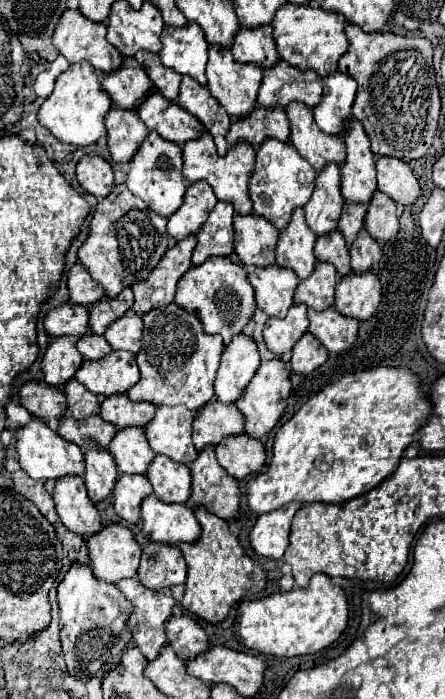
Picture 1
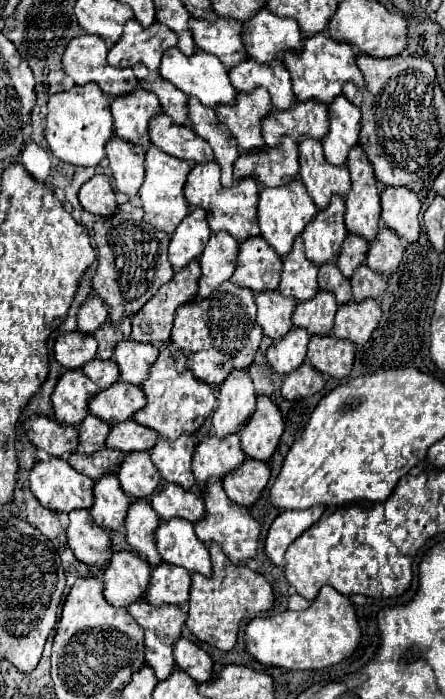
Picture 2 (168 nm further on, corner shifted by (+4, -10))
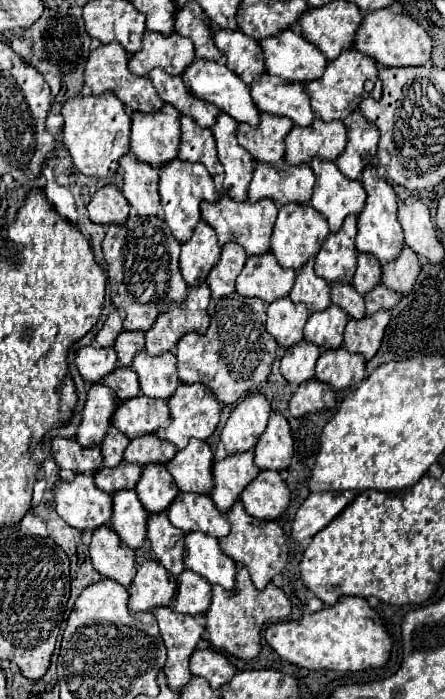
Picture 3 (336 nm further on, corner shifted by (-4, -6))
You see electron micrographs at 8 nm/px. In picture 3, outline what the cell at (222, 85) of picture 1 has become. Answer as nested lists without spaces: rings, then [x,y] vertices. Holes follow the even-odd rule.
[[[260,114],[260,124],[256,128],[238,124],[238,142],[252,154],[252,158],[276,164],[280,158],[284,158],[284,136],[292,126],[294,124],[290,118]]]

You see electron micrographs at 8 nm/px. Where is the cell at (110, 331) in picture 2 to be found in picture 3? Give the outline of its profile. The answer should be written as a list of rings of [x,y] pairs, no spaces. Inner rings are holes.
[[[142,330],[120,332],[120,338],[116,338],[114,342],[114,350],[118,354],[118,366],[130,366],[134,354],[144,350],[144,332]]]

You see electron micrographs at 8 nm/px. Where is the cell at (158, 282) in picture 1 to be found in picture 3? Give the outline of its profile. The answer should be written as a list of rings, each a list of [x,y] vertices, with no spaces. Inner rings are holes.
[[[208,284],[190,286],[186,300],[180,306],[172,306],[156,318],[152,330],[146,332],[146,352],[158,356],[166,350],[174,350],[180,336],[186,332],[206,332],[210,316],[206,312],[210,302]]]

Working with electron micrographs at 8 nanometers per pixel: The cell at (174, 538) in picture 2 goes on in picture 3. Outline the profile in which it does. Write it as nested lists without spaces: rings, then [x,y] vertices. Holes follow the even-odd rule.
[[[186,534],[184,538],[186,556],[184,566],[202,578],[206,578],[210,584],[220,584],[224,590],[234,588],[234,574],[236,564],[232,558],[228,558],[220,546],[218,540],[206,534]]]

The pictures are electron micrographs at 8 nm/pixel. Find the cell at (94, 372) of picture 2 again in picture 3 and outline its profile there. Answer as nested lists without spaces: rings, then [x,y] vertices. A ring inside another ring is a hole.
[[[122,366],[116,368],[112,374],[108,374],[108,378],[104,378],[104,384],[110,386],[120,400],[138,396],[138,392],[140,392],[138,376],[132,368],[122,368]]]

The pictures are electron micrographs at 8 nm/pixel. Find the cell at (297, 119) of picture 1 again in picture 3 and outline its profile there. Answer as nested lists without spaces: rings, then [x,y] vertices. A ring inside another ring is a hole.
[[[312,158],[310,162],[316,184],[312,194],[312,206],[322,212],[336,232],[348,214],[360,214],[366,202],[366,192],[358,180],[344,178],[334,162],[324,162],[322,158]]]

